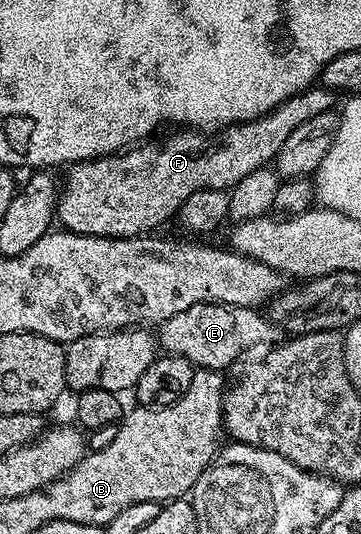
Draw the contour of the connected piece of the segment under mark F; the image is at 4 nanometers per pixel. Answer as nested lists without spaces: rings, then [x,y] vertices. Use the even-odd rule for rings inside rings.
[[[311,87],[298,93],[292,99],[280,103],[271,111],[255,121],[245,121],[239,125],[227,125],[226,128],[207,135],[189,127],[181,131],[170,131],[159,145],[139,143],[121,153],[112,153],[108,157],[98,157],[95,161],[80,161],[69,166],[66,185],[61,186],[58,194],[57,220],[62,221],[61,228],[82,237],[140,237],[153,234],[166,220],[177,218],[178,209],[188,199],[188,195],[196,195],[196,191],[205,189],[234,188],[244,175],[252,175],[252,171],[267,168],[281,145],[300,127],[300,123],[308,123],[312,115],[324,115],[331,112],[335,94],[325,87]]]

